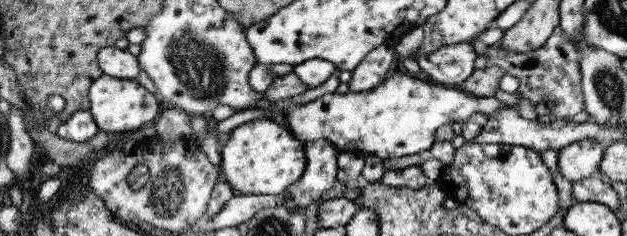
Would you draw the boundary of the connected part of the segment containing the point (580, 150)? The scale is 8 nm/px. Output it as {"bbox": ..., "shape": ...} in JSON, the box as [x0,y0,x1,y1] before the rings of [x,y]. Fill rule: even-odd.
{"bbox":[559,140,604,183],"shape":[[[596,140],[569,144],[559,151],[559,172],[571,183],[589,178],[599,170],[604,150],[604,144]]]}

